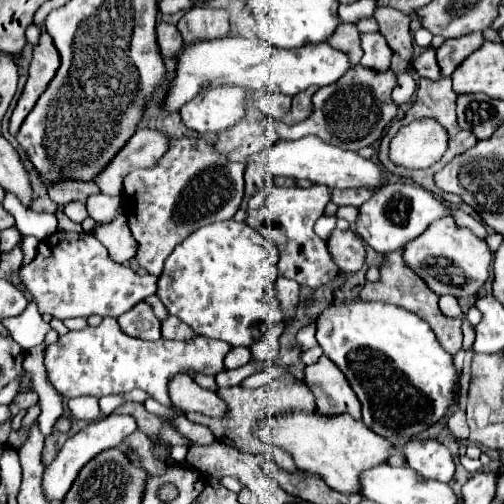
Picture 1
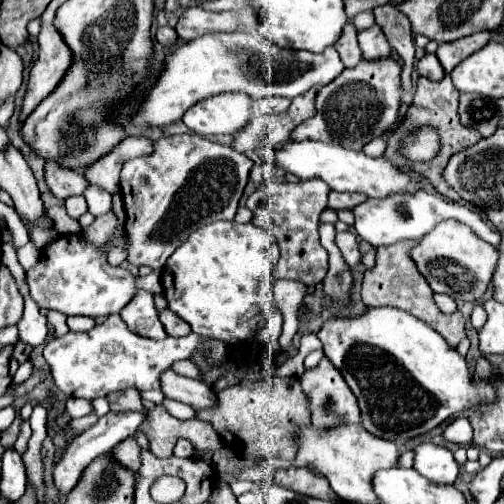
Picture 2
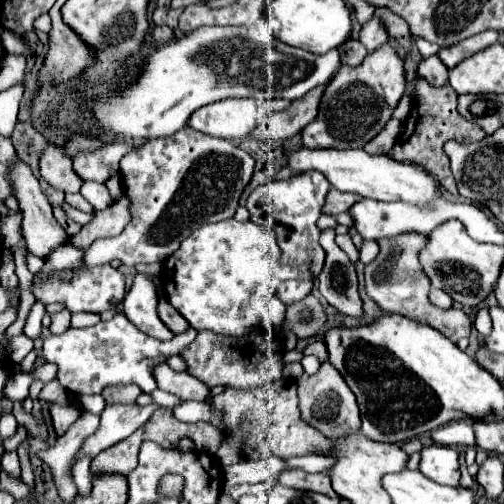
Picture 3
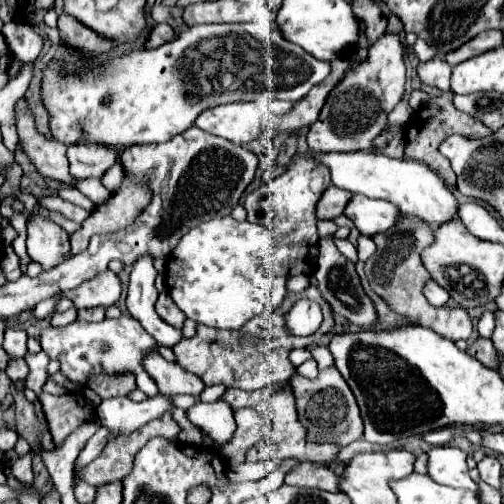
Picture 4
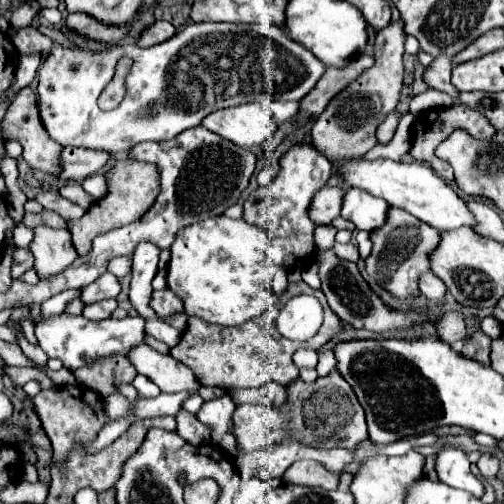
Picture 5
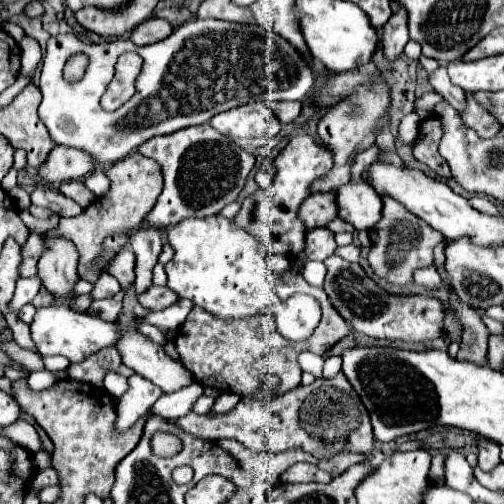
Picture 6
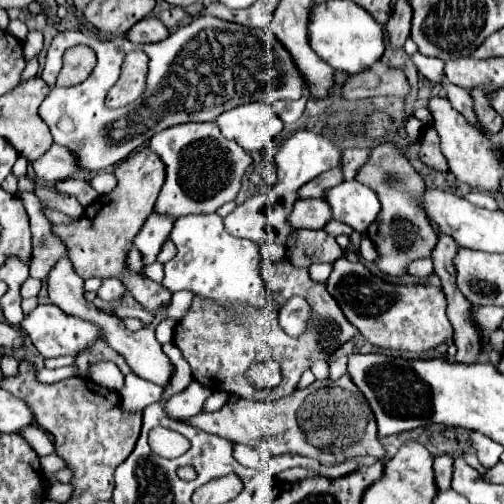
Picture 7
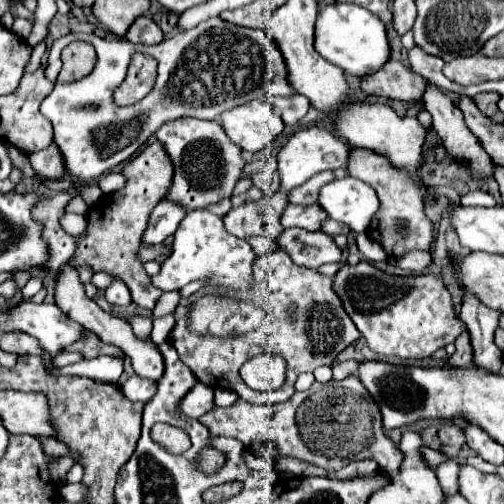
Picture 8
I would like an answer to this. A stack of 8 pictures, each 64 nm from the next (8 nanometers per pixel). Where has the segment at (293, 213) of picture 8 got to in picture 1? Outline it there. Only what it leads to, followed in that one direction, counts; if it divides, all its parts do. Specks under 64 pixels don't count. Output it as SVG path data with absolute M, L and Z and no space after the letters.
M354 188L354 190L332 190L332 202L336 206L360 206L364 200L370 198L370 192L366 188Z

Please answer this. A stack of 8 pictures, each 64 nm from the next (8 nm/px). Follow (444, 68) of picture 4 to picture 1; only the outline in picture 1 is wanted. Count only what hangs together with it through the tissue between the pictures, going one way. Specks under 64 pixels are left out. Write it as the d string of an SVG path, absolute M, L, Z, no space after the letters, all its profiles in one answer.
M426 48L426 52L422 52L418 58L412 60L414 70L422 76L422 78L430 78L430 80L440 80L440 68L436 62L436 54L432 48Z

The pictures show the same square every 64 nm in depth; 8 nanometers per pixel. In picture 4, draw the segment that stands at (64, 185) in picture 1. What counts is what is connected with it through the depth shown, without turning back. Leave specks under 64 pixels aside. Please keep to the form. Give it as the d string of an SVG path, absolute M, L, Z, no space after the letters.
M20 98L16 104L16 130L20 136L20 146L36 166L36 170L46 176L54 178L64 184L72 184L72 176L68 176L68 160L66 160L66 144L58 140L48 140L36 130L34 114L26 102Z

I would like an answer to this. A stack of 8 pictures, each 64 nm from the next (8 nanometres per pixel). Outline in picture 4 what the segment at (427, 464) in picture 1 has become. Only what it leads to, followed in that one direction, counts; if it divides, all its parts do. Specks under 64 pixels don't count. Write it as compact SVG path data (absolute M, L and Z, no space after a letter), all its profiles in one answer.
M434 446L428 452L428 474L432 480L452 486L478 492L476 482L468 474L466 452L452 446Z

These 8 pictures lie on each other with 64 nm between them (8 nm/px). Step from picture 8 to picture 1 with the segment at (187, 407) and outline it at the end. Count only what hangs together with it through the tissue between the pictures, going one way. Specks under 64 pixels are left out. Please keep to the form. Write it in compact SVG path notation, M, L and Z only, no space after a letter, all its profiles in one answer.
M110 414L110 416L100 418L100 420L90 422L84 430L80 430L72 438L68 438L68 442L62 446L62 450L54 458L54 462L50 466L46 466L46 470L44 470L44 492L46 492L46 498L50 502L52 500L62 500L66 496L66 492L70 490L72 482L76 480L78 472L84 468L84 464L88 464L94 456L98 456L100 452L104 452L108 448L118 448L122 444L122 440L126 436L130 436L134 430L136 430L134 416Z

